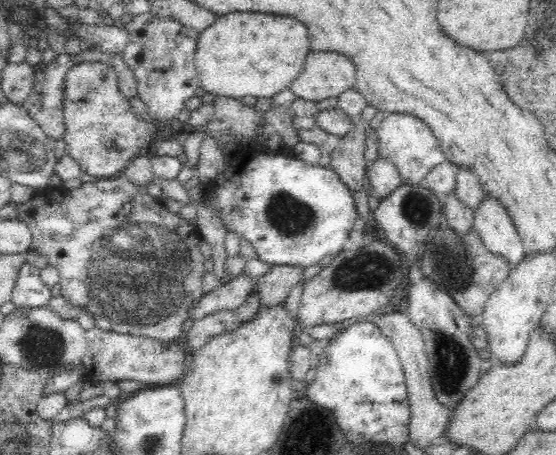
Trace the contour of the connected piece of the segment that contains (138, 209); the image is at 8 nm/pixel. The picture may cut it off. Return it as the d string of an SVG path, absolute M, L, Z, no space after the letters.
M124 175L99 178L75 189L40 188L33 199L16 207L16 220L28 225L33 238L30 251L46 258L48 265L60 272L62 296L80 306L81 311L90 311L97 328L142 335L160 342L182 340L192 352L201 349L212 337L226 335L238 326L236 312L222 309L212 315L204 315L187 332L182 332L182 323L188 319L189 309L205 294L201 236L194 224L169 212L160 199L148 194L146 187L139 187Z

